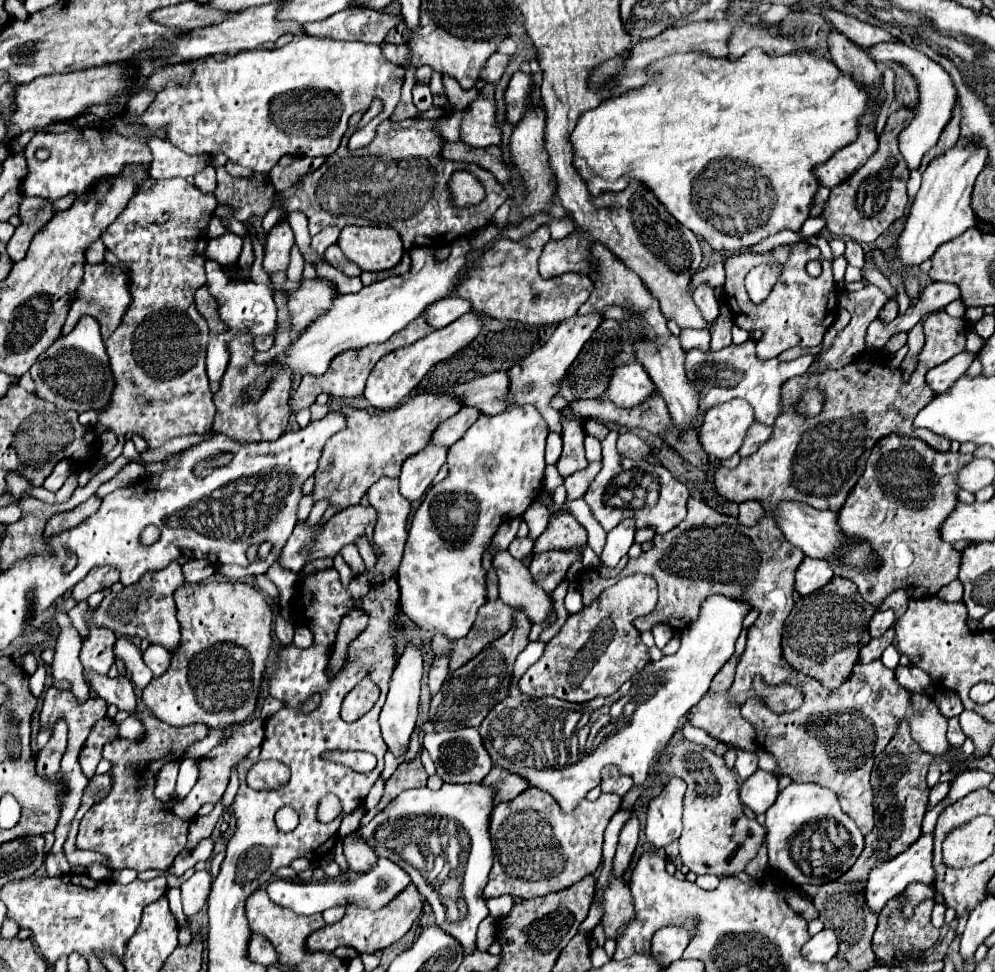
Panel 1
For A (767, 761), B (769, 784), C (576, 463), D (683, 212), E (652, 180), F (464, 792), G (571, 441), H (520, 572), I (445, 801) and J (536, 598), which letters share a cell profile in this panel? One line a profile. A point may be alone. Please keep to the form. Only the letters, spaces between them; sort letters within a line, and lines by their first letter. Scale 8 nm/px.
A
B
C G
D E
F I
H J

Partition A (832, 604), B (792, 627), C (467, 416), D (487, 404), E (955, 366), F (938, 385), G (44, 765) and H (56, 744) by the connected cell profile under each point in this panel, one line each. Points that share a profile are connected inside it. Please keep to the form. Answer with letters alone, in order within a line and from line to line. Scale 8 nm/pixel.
A B
C
D
E F
G H

